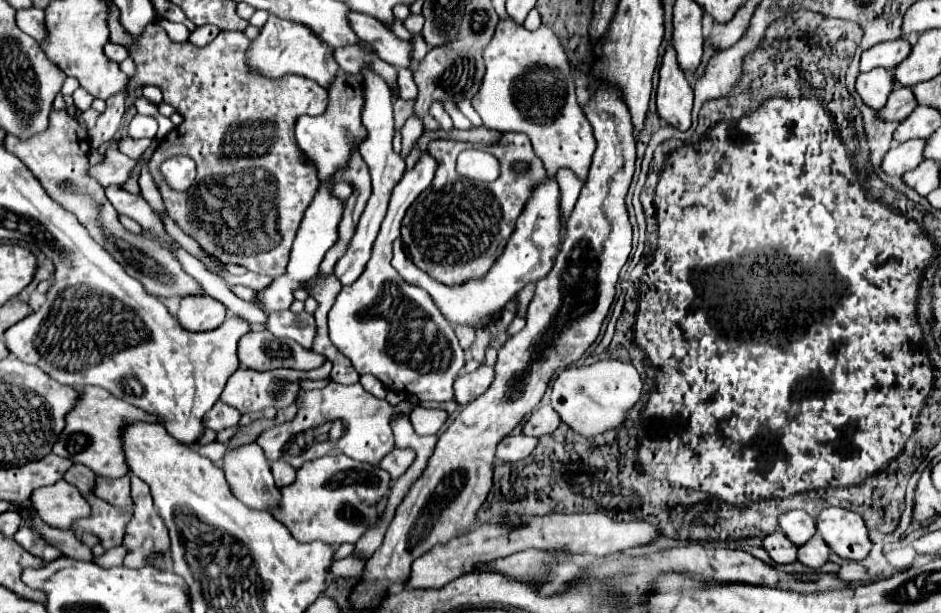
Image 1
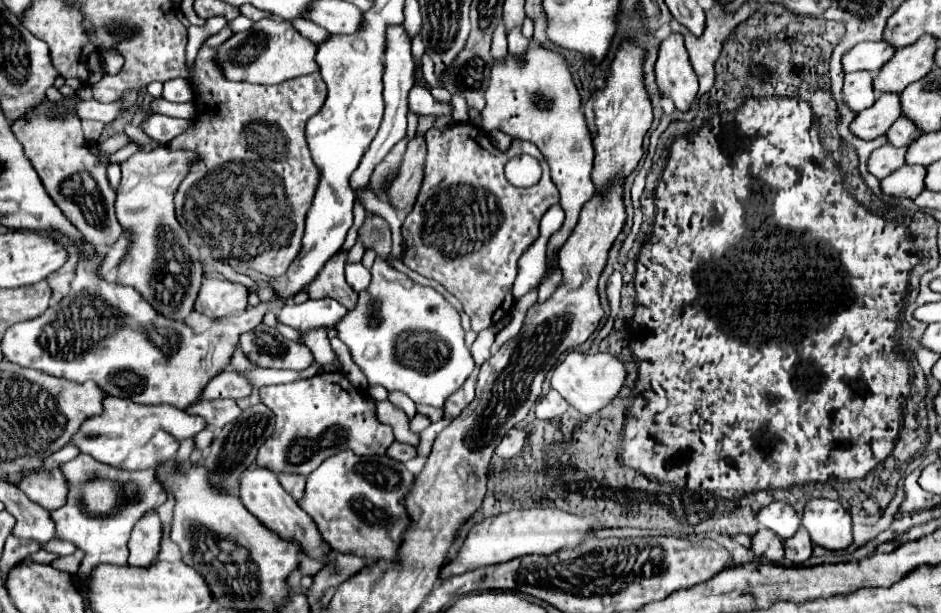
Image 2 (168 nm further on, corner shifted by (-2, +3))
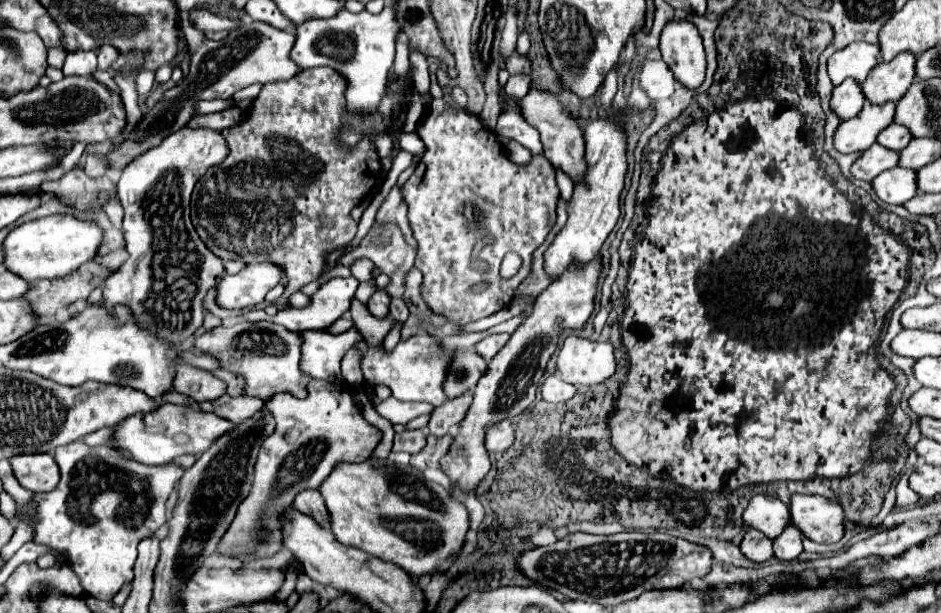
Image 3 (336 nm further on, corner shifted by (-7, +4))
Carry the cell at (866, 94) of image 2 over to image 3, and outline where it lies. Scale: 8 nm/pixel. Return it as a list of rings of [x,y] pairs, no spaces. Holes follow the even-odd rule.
[[[846,79],[842,85],[834,87],[830,97],[830,109],[838,115],[838,119],[846,121],[860,113],[864,101],[866,99],[862,95],[860,83],[856,83],[854,79]]]

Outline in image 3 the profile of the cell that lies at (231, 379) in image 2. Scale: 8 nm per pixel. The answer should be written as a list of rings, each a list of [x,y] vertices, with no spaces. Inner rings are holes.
[[[176,363],[176,375],[172,387],[196,401],[214,401],[226,393],[226,385],[210,371],[196,369],[188,363]]]

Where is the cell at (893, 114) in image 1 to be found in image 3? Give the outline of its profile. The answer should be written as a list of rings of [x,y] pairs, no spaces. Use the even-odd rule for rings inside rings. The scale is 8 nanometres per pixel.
[[[864,103],[862,111],[838,125],[834,131],[834,149],[840,153],[862,153],[866,151],[874,141],[876,135],[886,129],[894,119],[894,103],[884,105],[872,105]]]

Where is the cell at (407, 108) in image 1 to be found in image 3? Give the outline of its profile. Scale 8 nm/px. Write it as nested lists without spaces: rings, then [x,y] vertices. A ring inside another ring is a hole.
[[[372,225],[360,247],[342,259],[344,265],[354,265],[358,259],[370,259],[382,273],[390,277],[388,293],[400,297],[404,293],[404,277],[414,265],[416,251],[404,241],[398,225]]]

